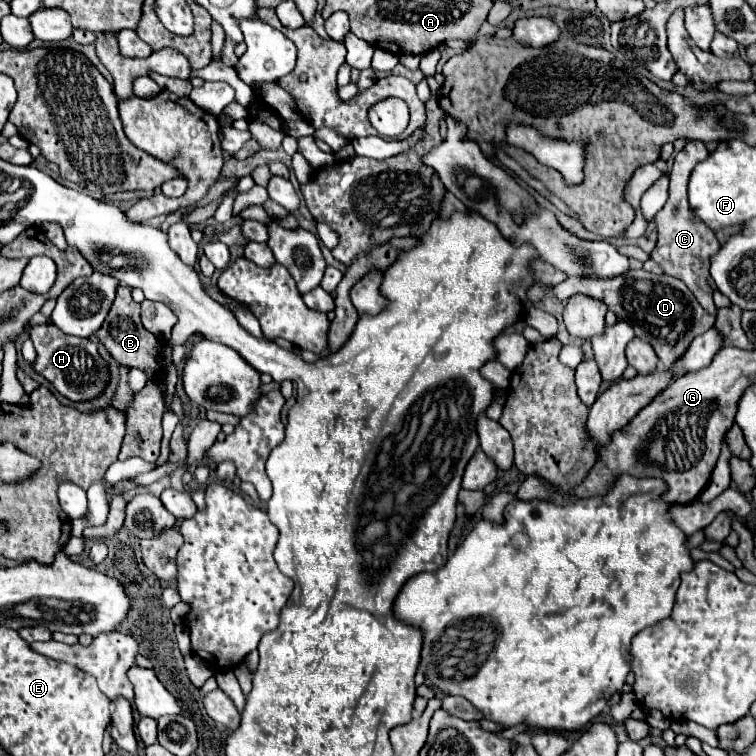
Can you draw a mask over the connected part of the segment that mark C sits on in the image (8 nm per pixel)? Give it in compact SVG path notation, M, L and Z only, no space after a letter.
M687 140L685 148L675 156L671 172L669 172L669 198L665 202L665 206L655 214L653 224L657 228L657 246L653 252L667 252L665 258L657 258L655 254L651 254L651 258L663 268L663 272L667 276L675 276L679 280L683 280L687 284L687 288L693 292L693 296L701 302L701 306L715 316L717 308L713 304L713 290L715 290L713 280L709 272L709 260L713 254L717 254L721 250L719 240L715 238L713 232L707 232L707 226L699 224L689 208L687 202L687 182L689 182L689 174L691 170L709 156L709 150L705 148L705 144L701 140Z

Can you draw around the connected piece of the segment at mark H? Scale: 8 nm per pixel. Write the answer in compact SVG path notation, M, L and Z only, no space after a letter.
M47 322L43 326L31 326L29 334L37 350L37 360L33 362L33 366L41 376L45 376L55 386L59 394L73 402L79 402L91 400L103 392L109 380L107 364L103 362L103 358L97 352L97 346L89 338L67 336L53 322Z

